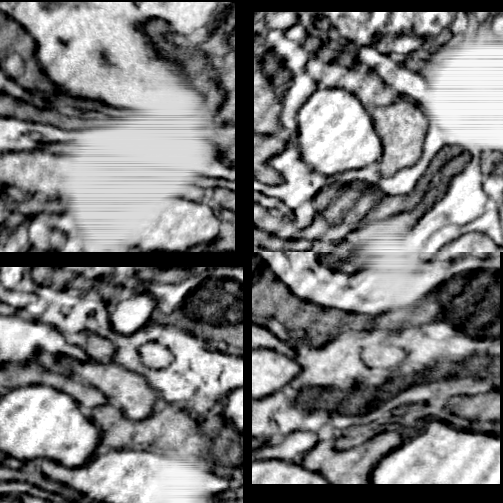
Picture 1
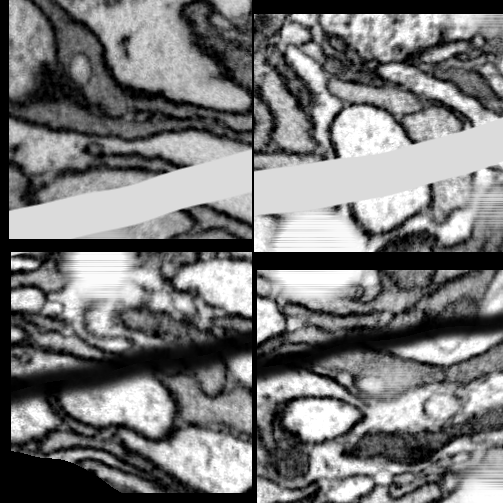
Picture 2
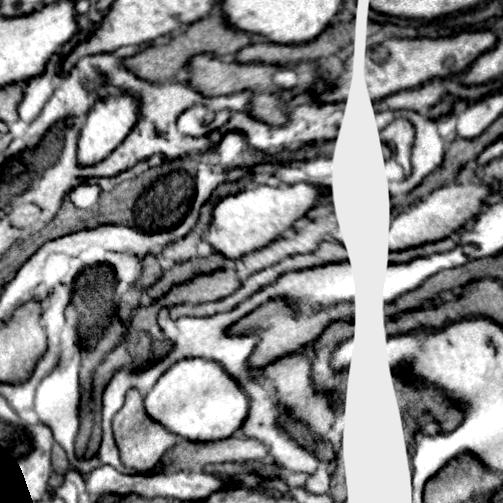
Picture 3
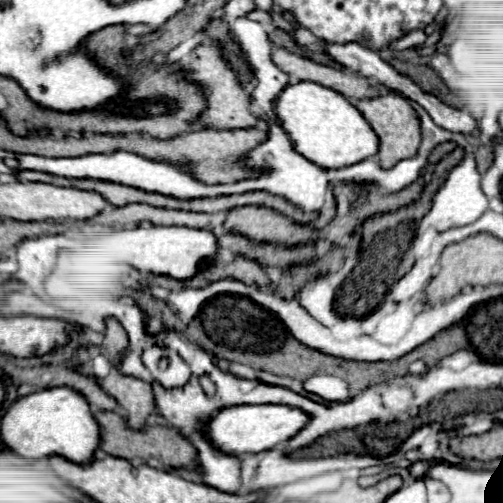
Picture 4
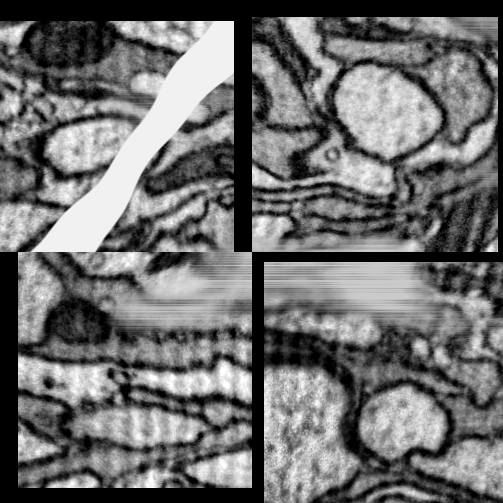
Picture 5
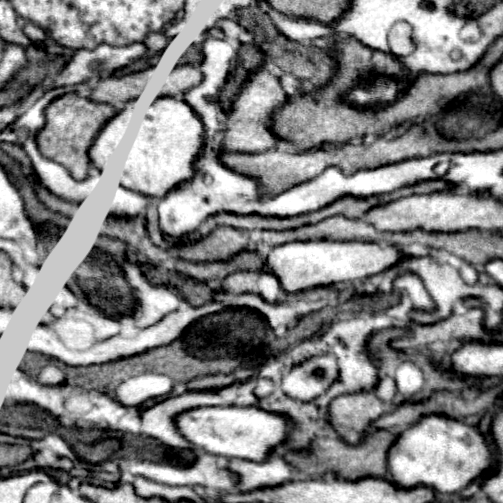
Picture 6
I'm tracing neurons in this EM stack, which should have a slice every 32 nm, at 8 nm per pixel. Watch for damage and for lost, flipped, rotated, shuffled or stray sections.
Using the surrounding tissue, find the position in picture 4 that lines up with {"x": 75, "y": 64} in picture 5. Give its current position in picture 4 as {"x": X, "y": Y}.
{"x": 246, "y": 352}

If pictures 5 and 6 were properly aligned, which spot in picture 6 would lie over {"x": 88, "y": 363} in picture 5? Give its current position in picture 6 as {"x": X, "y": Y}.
{"x": 470, "y": 155}

